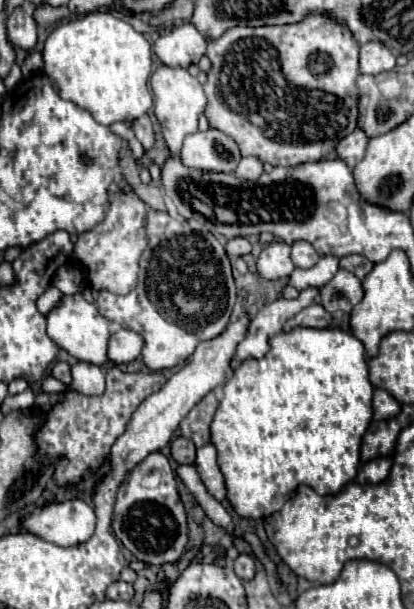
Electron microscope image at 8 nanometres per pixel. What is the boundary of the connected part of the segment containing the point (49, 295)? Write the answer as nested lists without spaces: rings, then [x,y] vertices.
[[[49,286],[39,298],[37,298],[37,310],[41,314],[47,314],[51,308],[55,308],[61,300],[61,292],[55,286]]]

